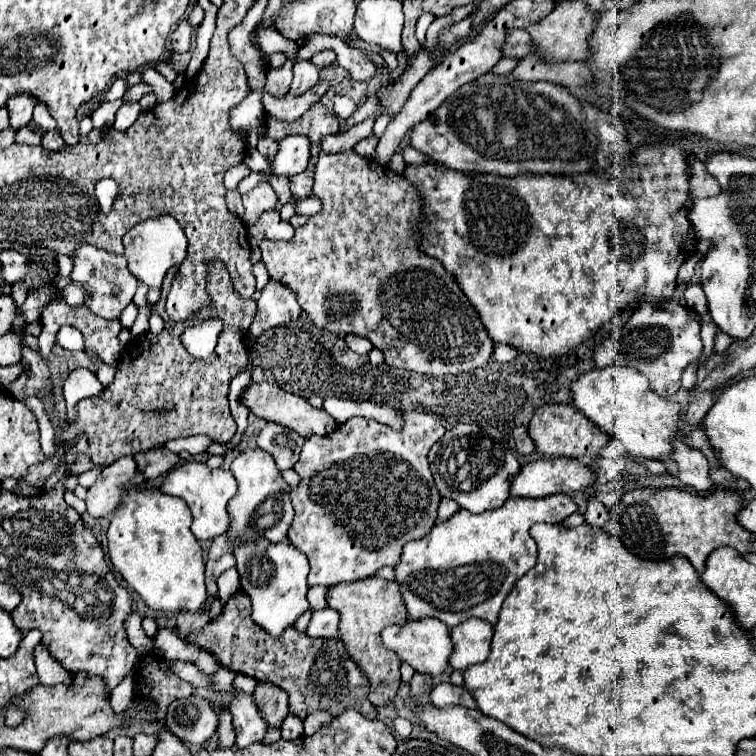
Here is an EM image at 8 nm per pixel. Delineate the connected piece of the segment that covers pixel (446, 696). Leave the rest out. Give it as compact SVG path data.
M442 682L432 688L430 692L432 704L436 708L448 708L448 706L464 706L464 708L476 708L476 700L464 686L454 686L448 682Z

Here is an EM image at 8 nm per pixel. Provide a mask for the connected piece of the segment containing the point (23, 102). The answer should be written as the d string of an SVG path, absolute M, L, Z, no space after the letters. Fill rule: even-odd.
M18 94L18 96L8 98L6 108L8 108L8 112L10 112L10 126L12 126L14 130L24 128L24 126L32 120L34 104L36 104L36 100L30 98L28 94Z

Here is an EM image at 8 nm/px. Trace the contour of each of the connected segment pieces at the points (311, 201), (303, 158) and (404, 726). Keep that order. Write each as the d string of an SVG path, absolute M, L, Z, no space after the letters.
M309 195L295 202L295 213L310 217L316 214L321 207L322 203L320 199L314 195Z
M290 134L278 140L278 152L268 160L270 172L274 176L294 176L306 170L308 166L310 140L308 136Z
M398 717L393 721L394 734L402 739L409 739L413 729L413 725L407 719Z

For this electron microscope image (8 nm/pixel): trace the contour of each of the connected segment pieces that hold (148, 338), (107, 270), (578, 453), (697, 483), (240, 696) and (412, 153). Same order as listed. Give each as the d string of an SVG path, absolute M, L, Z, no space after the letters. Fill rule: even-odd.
M214 262L210 268L212 274L208 276L208 292L212 296L212 306L200 316L202 322L210 318L222 320L222 332L212 356L204 360L192 358L180 340L186 324L176 324L166 318L166 294L170 292L172 280L178 274L178 268L172 268L172 272L164 278L160 302L148 304L150 312L164 316L164 330L158 336L146 332L138 338L132 338L118 360L112 384L106 386L98 396L80 400L76 406L76 424L62 428L56 436L56 440L60 440L64 446L70 444L78 432L86 432L88 436L90 450L76 460L72 474L82 474L96 464L108 466L120 456L134 456L136 452L158 448L166 440L180 436L206 434L214 442L230 442L230 438L236 434L236 422L228 408L228 384L230 378L248 362L246 336L256 316L256 300L244 300L232 290L228 272L222 264Z
M84 244L80 248L74 250L74 254L70 256L72 262L74 262L74 268L70 272L70 278L72 282L76 284L84 284L84 288L90 290L90 296L86 298L86 306L106 318L106 320L112 320L112 318L118 318L122 314L122 310L132 302L132 296L136 292L136 286L138 286L138 280L136 276L132 276L124 264L124 256L114 256L114 254L106 254L104 250L96 248L96 246L90 246L90 244Z
M548 404L544 408L538 408L536 416L530 420L528 432L536 444L536 450L544 458L598 458L610 442L610 436L604 430L596 428L596 424L592 424L578 408L568 404Z
M676 438L674 448L676 456L672 456L672 460L664 460L668 472L674 474L684 486L690 486L698 492L712 490L714 482L710 478L710 466L706 456L698 448L688 446L680 438Z
M232 690L234 698L228 706L232 714L232 726L236 732L236 744L246 748L248 744L260 742L268 732L268 722L264 720L260 708L254 702L254 694Z
M412 146L404 148L404 150L402 150L402 156L404 156L406 164L416 164L416 166L422 166L422 164L428 164L428 162L432 162L432 160L430 160L430 156L422 154L420 150L416 150L416 148L412 148Z

